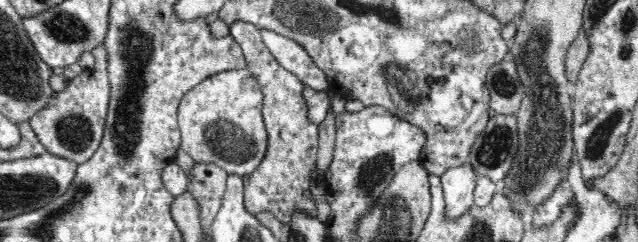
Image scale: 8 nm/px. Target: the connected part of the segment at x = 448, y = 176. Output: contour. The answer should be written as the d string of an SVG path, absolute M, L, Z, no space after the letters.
M469 162L460 167L447 169L441 176L442 195L444 196L444 217L448 221L458 219L463 213L475 205L474 191L476 190L477 173Z

